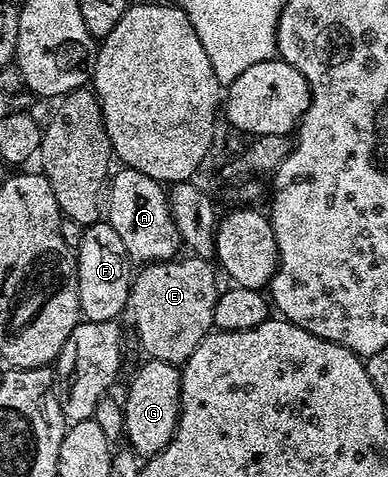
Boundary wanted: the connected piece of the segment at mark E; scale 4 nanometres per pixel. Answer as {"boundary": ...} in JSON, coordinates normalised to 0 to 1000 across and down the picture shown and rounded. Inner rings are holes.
{"boundary":[[[454,537],[430,549],[384,549],[366,560],[369,566],[338,585],[338,629],[332,635],[332,660],[348,673],[348,700],[369,723],[381,753],[402,751],[418,759],[433,759],[448,767],[469,769],[472,761],[508,738],[508,721],[528,713],[546,698],[554,673],[549,671],[549,646],[559,637],[570,614],[570,600],[554,593],[559,566],[541,547],[505,537]]]}

